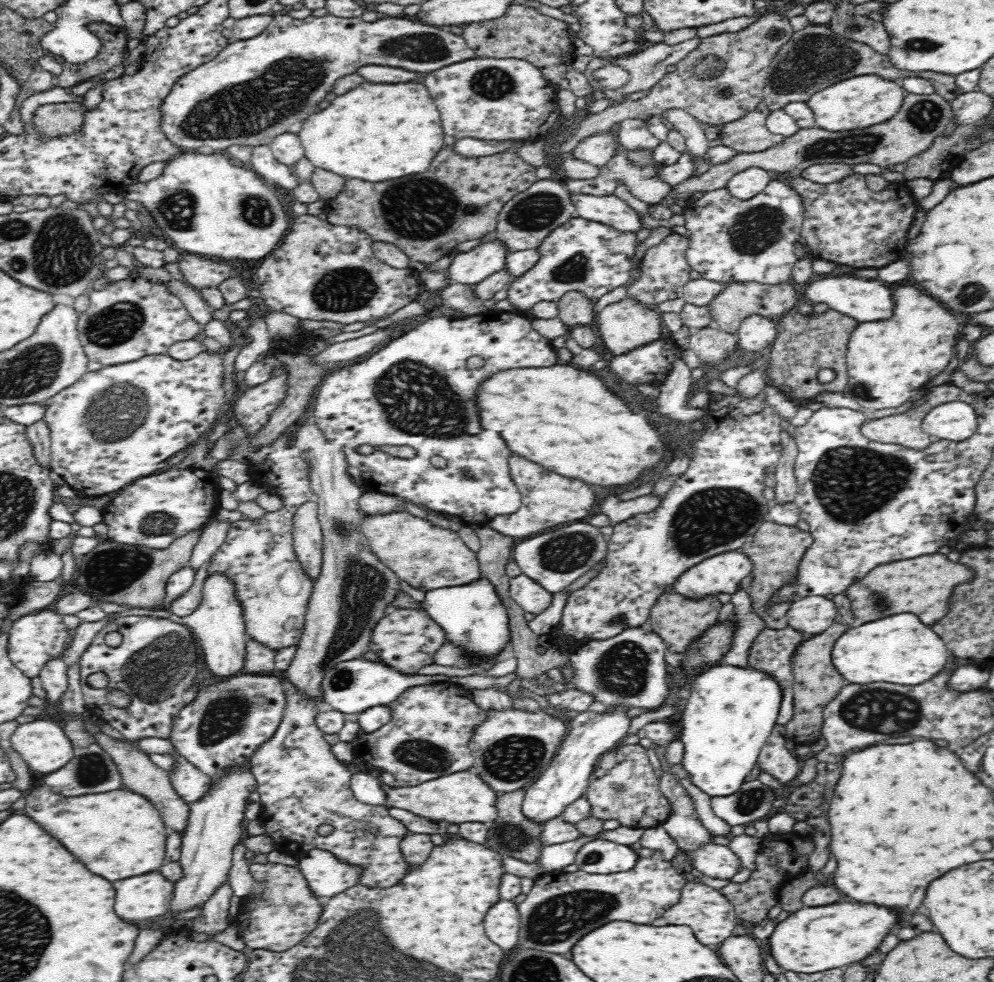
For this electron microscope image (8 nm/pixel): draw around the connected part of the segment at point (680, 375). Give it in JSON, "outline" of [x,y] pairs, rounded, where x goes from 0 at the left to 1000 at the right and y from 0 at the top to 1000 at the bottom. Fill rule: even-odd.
{"outline":[[[683,366],[662,393],[664,396],[661,405],[662,421],[671,424],[682,434],[695,433],[708,426],[706,421],[691,415],[692,401],[694,401],[694,394],[697,393],[695,381],[696,378],[688,368]]]}

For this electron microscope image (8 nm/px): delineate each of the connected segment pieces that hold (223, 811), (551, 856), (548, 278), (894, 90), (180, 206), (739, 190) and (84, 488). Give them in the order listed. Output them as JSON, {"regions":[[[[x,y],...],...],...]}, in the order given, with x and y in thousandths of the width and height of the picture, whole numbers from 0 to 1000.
{"regions":[[[[252,778],[245,782],[233,782],[227,790],[216,794],[209,811],[190,821],[190,832],[183,849],[182,870],[179,874],[186,890],[179,899],[176,898],[176,914],[171,924],[175,932],[191,924],[205,923],[217,904],[225,896],[230,896],[234,867],[246,847],[243,835],[246,832],[247,813],[259,804],[259,800]]],[[[585,850],[581,854],[558,860],[548,860],[545,865],[542,880],[547,882],[551,891],[561,888],[566,882],[571,882],[579,878],[578,874],[584,863],[597,853],[587,853]]],[[[577,220],[553,236],[545,245],[540,254],[541,267],[527,281],[519,283],[511,290],[511,304],[521,314],[531,315],[536,314],[540,308],[562,307],[570,297],[577,295],[585,297],[594,307],[594,310],[598,311],[608,299],[616,297],[618,293],[634,285],[636,263],[639,263],[642,257],[640,237],[623,235],[611,228]]],[[[871,75],[841,84],[827,94],[817,95],[810,105],[818,113],[819,128],[835,134],[849,134],[893,122],[905,110],[909,95],[910,92],[899,82],[881,75]]],[[[184,153],[179,161],[169,164],[169,169],[165,173],[165,177],[154,185],[147,185],[135,187],[127,199],[127,203],[135,205],[138,210],[144,209],[153,220],[155,220],[159,230],[173,242],[175,252],[180,257],[190,259],[200,259],[200,261],[209,261],[213,264],[226,265],[233,269],[234,266],[241,265],[241,267],[260,267],[260,265],[266,265],[268,261],[272,261],[280,248],[284,246],[290,232],[292,232],[292,226],[290,225],[290,218],[286,214],[286,208],[282,205],[282,202],[268,189],[265,183],[262,183],[260,179],[249,169],[236,169],[227,162],[227,159],[223,157],[214,157],[211,154],[200,154],[200,153]]],[[[757,170],[748,173],[748,175],[739,177],[729,191],[734,197],[734,200],[738,202],[755,204],[761,198],[769,195],[775,185],[773,174]]],[[[205,357],[203,360],[191,365],[191,367],[175,366],[169,359],[154,360],[140,365],[135,369],[105,373],[98,378],[89,378],[79,389],[58,399],[58,401],[50,406],[50,414],[45,418],[43,428],[47,431],[51,444],[50,479],[58,482],[66,492],[72,495],[78,504],[97,506],[115,502],[143,487],[143,468],[145,468],[145,475],[153,475],[153,473],[157,475],[157,473],[165,470],[165,460],[169,464],[181,466],[183,462],[186,462],[187,458],[190,458],[190,455],[195,453],[199,445],[204,444],[213,436],[221,416],[226,412],[226,399],[223,395],[223,376],[223,358],[211,360]]]]}

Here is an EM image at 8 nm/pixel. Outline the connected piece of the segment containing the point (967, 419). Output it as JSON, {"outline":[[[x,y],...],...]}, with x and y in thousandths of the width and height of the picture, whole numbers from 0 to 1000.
{"outline":[[[955,407],[938,415],[927,432],[941,447],[967,449],[981,441],[983,423],[977,411]]]}

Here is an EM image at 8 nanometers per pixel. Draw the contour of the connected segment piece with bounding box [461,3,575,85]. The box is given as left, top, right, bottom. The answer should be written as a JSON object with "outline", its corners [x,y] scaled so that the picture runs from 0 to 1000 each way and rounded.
{"outline":[[[513,4],[505,16],[497,20],[466,26],[465,39],[479,58],[524,59],[537,64],[549,80],[562,87],[569,79],[577,58],[576,34],[569,22],[545,14],[537,8]]]}

